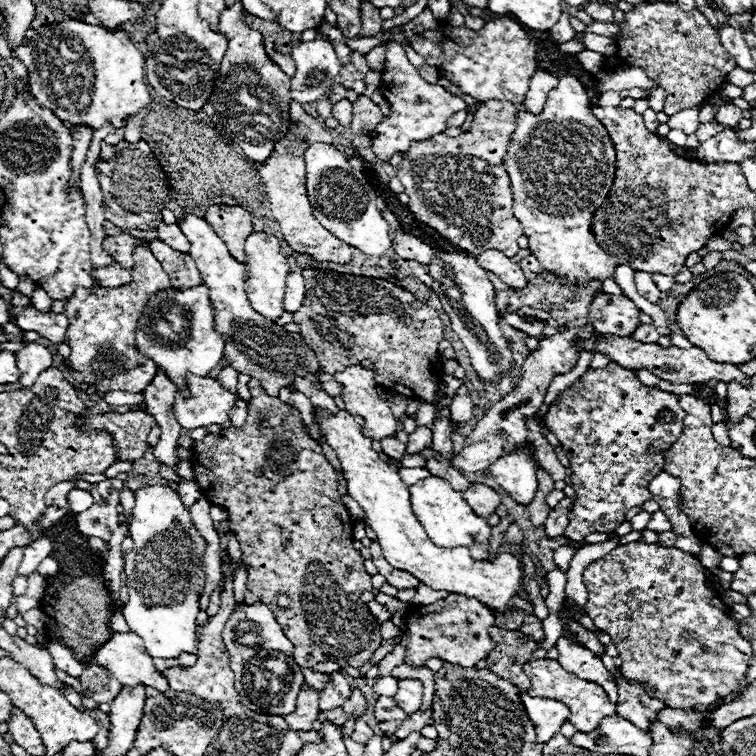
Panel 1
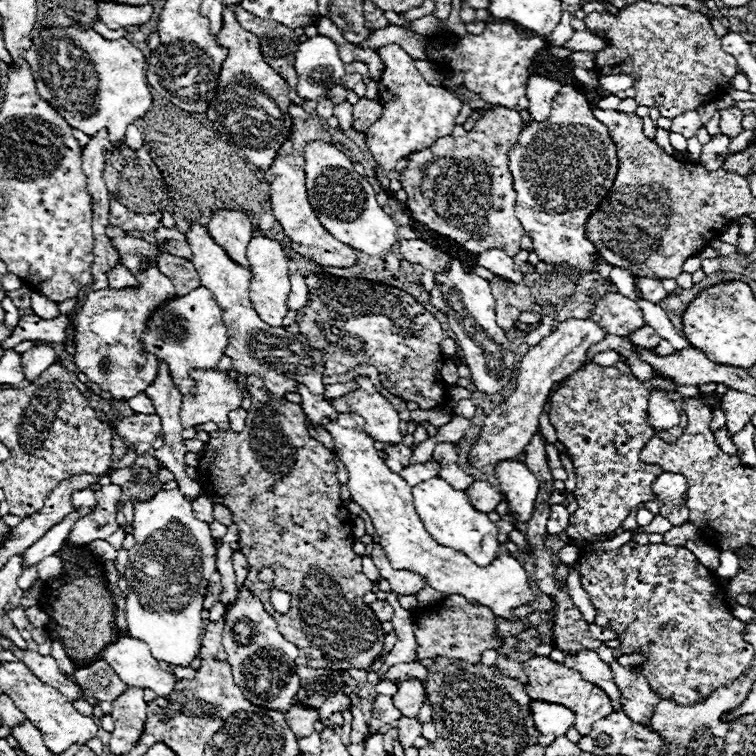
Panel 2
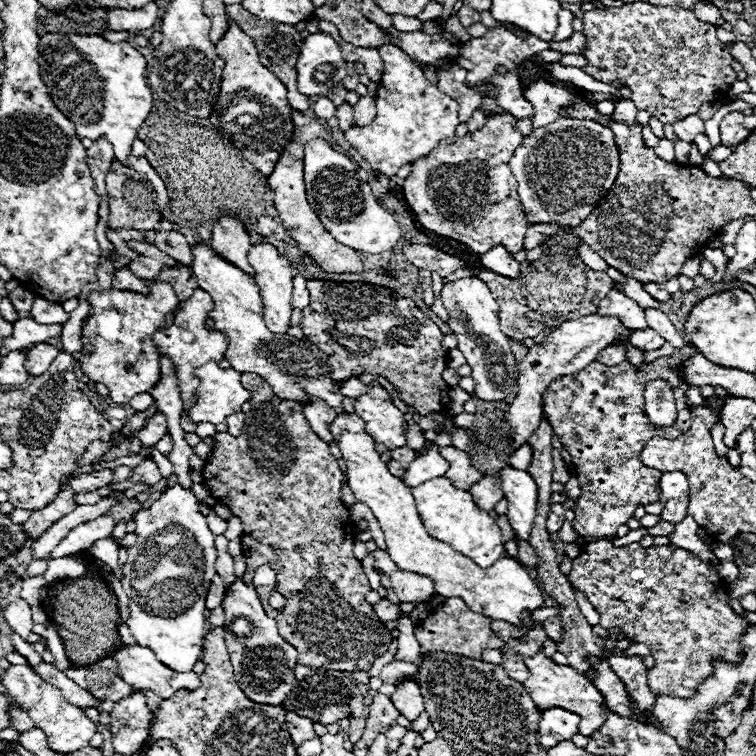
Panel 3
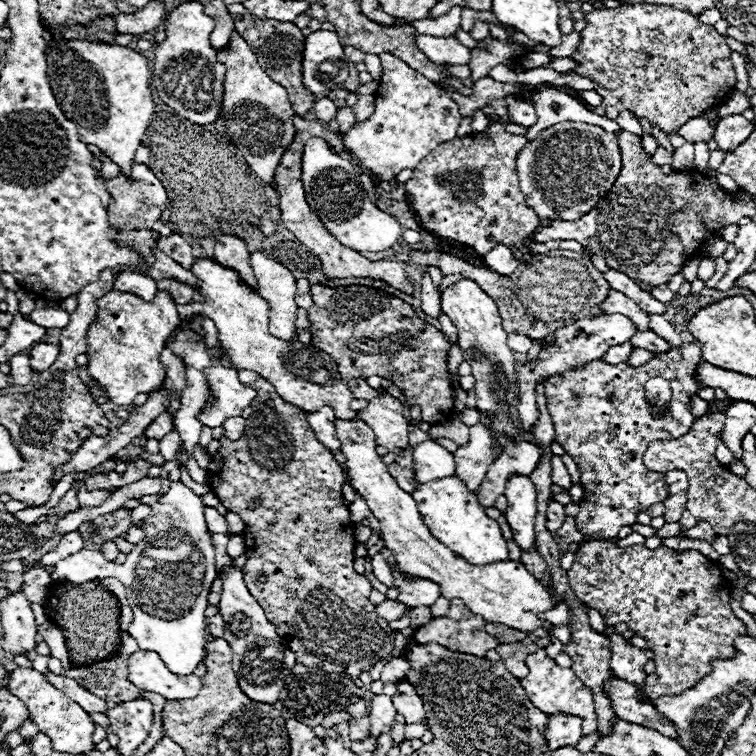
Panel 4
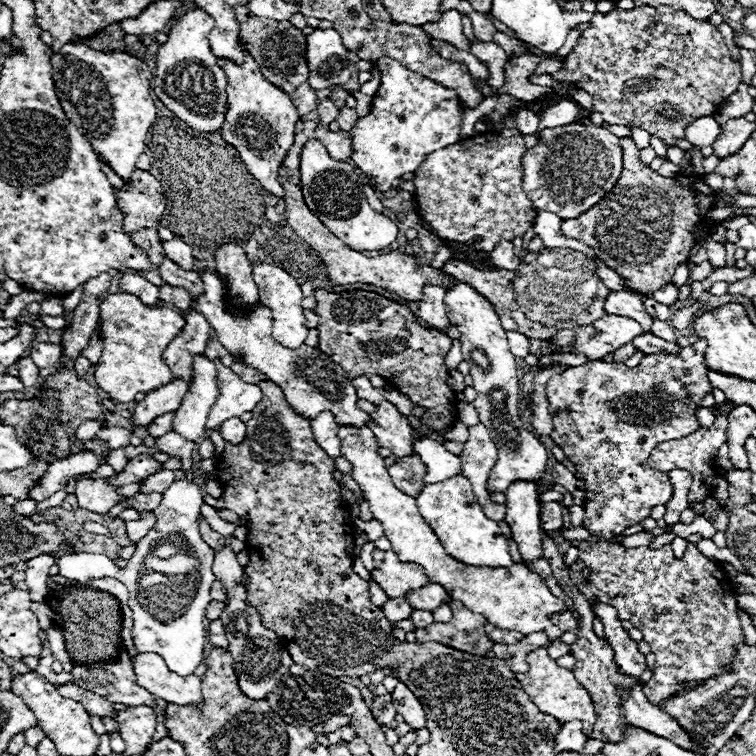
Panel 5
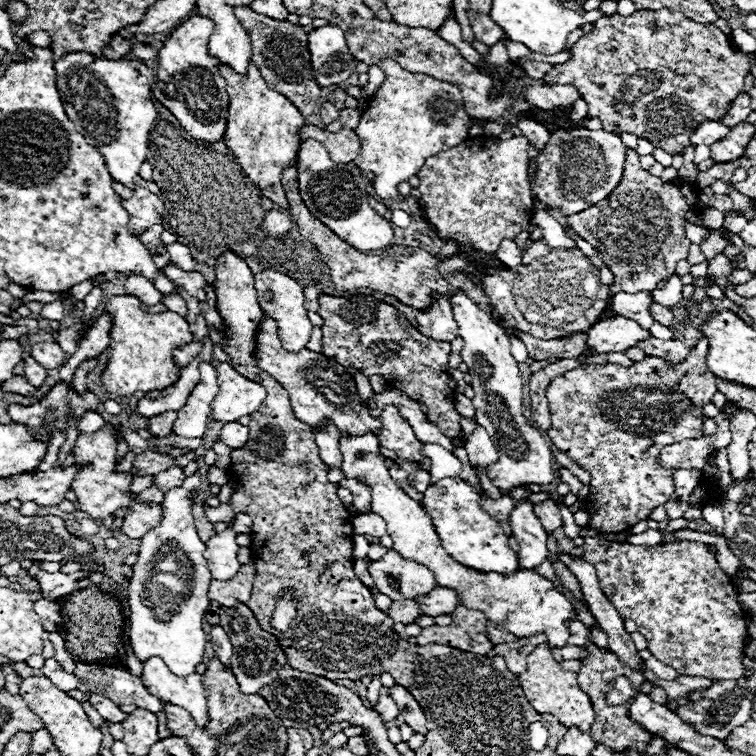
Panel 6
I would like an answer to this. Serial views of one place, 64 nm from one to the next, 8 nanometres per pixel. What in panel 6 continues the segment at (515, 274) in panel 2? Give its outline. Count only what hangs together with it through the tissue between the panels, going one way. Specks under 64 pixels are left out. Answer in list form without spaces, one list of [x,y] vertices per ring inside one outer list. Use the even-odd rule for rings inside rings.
[[[502,240],[500,248],[494,254],[506,268],[516,268],[522,262],[522,250],[516,246],[514,240]]]

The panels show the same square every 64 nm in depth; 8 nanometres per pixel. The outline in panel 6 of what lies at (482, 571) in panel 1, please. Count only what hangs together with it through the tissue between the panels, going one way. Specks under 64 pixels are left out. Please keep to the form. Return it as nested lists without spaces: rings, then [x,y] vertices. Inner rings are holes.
[[[372,432],[362,436],[340,436],[340,452],[344,458],[344,476],[360,480],[372,488],[372,512],[386,520],[386,530],[394,540],[394,548],[400,552],[400,556],[404,556],[404,560],[420,560],[420,564],[424,564],[436,576],[436,584],[454,590],[466,608],[484,612],[490,622],[506,628],[508,632],[514,632],[518,638],[544,632],[550,648],[566,646],[570,632],[564,626],[564,620],[574,618],[576,614],[572,604],[554,590],[550,580],[526,568],[518,568],[512,576],[502,576],[496,572],[480,572],[458,564],[442,548],[432,520],[426,516],[422,506],[390,478],[384,456],[380,454],[378,438]]]

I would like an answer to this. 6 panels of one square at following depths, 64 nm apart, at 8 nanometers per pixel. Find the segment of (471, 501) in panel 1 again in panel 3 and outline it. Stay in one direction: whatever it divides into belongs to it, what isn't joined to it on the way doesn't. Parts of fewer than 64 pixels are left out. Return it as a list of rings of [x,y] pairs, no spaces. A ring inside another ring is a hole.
[[[484,476],[468,492],[472,492],[472,500],[476,500],[476,504],[480,504],[480,508],[484,508],[486,512],[494,510],[496,502],[500,502],[504,498],[498,480],[492,476]]]

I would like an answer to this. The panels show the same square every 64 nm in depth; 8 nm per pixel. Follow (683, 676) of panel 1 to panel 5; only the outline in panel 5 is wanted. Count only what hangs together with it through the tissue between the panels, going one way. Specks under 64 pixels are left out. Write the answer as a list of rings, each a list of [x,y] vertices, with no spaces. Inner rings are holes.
[[[606,540],[598,542],[580,542],[578,544],[578,560],[570,566],[570,576],[580,594],[586,596],[590,602],[612,604],[618,612],[620,620],[630,620],[634,628],[638,628],[644,640],[650,644],[652,652],[656,654],[654,676],[642,686],[644,694],[652,704],[660,704],[664,698],[678,694],[686,682],[692,680],[706,680],[722,672],[736,656],[736,644],[744,640],[744,632],[740,626],[740,618],[736,614],[736,594],[732,590],[730,578],[720,568],[718,562],[706,558],[694,544],[688,546],[682,558],[672,554],[672,546],[666,544],[658,550],[648,546],[638,548],[624,548],[620,544],[612,544]],[[662,560],[672,570],[662,570]],[[590,568],[590,582],[584,580],[582,570]]]

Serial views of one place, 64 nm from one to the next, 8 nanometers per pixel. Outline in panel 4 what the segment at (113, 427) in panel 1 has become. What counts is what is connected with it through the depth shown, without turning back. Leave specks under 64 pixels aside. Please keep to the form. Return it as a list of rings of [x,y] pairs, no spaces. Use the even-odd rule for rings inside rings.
[[[162,412],[144,432],[146,438],[154,438],[154,440],[160,440],[162,436],[166,436],[168,432],[172,430],[172,418],[168,412]]]

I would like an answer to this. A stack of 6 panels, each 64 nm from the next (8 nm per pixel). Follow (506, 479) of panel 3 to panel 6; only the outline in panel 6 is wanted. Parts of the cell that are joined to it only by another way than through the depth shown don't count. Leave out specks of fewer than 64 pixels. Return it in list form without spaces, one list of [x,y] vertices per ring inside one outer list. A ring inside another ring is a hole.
[[[514,486],[508,492],[508,496],[512,496],[518,502],[518,506],[508,516],[508,524],[512,526],[512,536],[520,544],[520,552],[518,552],[520,568],[534,570],[540,562],[548,558],[548,548],[546,548],[548,532],[542,528],[540,520],[536,518],[534,504],[528,502],[530,494],[532,492],[528,492],[524,486]]]

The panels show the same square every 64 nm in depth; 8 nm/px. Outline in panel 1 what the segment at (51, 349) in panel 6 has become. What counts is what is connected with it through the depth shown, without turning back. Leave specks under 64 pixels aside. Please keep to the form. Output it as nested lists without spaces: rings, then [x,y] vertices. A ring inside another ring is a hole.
[[[34,342],[32,344],[26,344],[22,350],[14,352],[14,356],[18,360],[16,362],[16,366],[20,370],[20,380],[18,382],[22,384],[22,388],[32,386],[36,382],[38,374],[42,370],[50,368],[52,362],[54,362],[50,350],[44,348],[44,346],[40,346],[40,344],[34,344]]]

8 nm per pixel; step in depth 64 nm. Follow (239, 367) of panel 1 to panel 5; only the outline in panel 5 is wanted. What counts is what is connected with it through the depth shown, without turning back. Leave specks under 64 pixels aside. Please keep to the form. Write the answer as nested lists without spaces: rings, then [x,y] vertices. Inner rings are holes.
[[[200,272],[200,278],[204,280],[204,294],[192,302],[192,306],[186,310],[200,312],[208,324],[216,330],[220,344],[234,356],[242,356],[242,362],[250,368],[256,368],[258,372],[264,372],[268,380],[272,380],[276,386],[282,388],[288,404],[296,408],[296,412],[304,418],[316,418],[320,412],[328,410],[334,414],[338,424],[350,424],[350,426],[364,426],[370,416],[356,408],[358,396],[352,386],[352,382],[344,376],[344,370],[324,352],[318,348],[302,344],[296,350],[284,348],[278,340],[272,338],[272,312],[258,302],[258,306],[250,310],[236,310],[234,306],[228,306],[226,300],[226,284],[224,278],[212,272],[204,274]]]

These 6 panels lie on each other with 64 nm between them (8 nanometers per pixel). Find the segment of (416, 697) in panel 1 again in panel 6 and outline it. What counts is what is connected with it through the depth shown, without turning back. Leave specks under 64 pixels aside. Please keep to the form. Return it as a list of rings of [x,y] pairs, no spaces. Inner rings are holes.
[[[396,684],[396,686],[392,688],[390,696],[392,696],[392,700],[398,704],[400,714],[404,716],[404,722],[410,724],[414,732],[426,734],[426,732],[428,732],[428,730],[426,730],[426,716],[424,716],[424,712],[422,712],[420,704],[416,702],[416,698],[408,692],[408,688]]]

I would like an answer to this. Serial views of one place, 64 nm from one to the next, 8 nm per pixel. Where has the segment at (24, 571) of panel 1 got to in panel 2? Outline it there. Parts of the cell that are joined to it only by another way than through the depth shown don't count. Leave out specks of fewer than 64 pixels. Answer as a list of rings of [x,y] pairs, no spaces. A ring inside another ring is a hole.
[[[84,508],[84,510],[74,510],[72,514],[68,514],[62,522],[58,522],[56,526],[52,526],[38,542],[34,542],[30,548],[26,548],[24,552],[24,562],[22,562],[22,568],[32,568],[36,566],[38,562],[42,562],[46,556],[52,556],[58,552],[58,548],[62,546],[62,542],[66,540],[68,532],[72,530],[74,522],[80,520],[82,516],[86,516],[88,512],[92,512],[94,508]]]

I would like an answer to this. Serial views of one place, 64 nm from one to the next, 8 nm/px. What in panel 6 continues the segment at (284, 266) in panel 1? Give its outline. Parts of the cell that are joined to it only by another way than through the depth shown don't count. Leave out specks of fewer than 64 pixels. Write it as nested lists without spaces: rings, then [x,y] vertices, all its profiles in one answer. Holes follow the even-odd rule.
[[[262,270],[254,276],[256,282],[256,290],[258,290],[258,304],[264,312],[268,312],[276,322],[278,322],[278,338],[284,344],[286,350],[290,352],[300,352],[308,340],[310,340],[310,332],[312,332],[312,324],[306,316],[306,308],[304,308],[304,292],[302,286],[292,280],[290,276],[282,274],[282,272],[274,272],[274,270]]]

